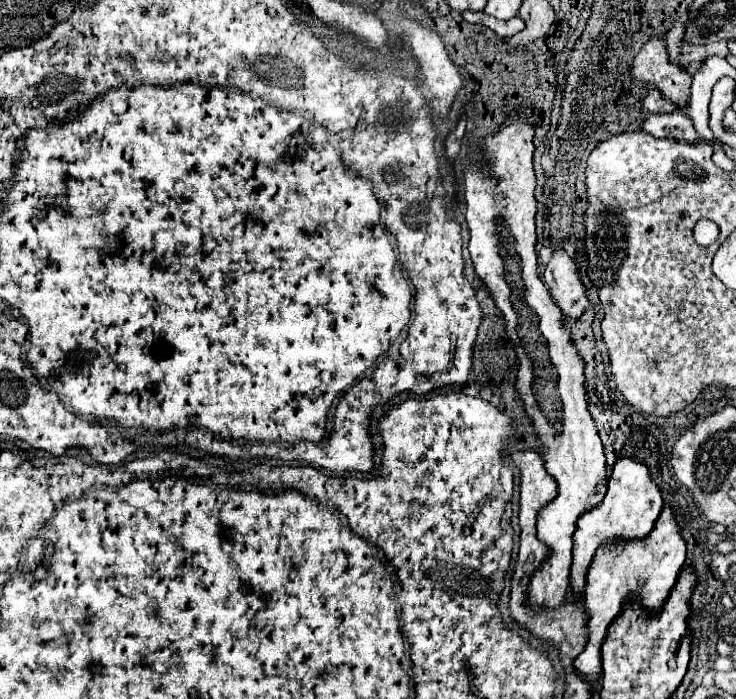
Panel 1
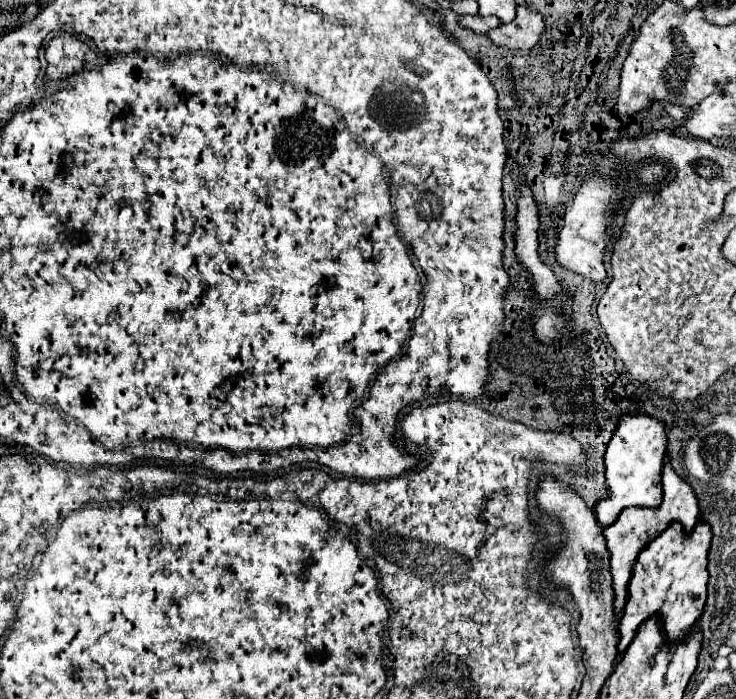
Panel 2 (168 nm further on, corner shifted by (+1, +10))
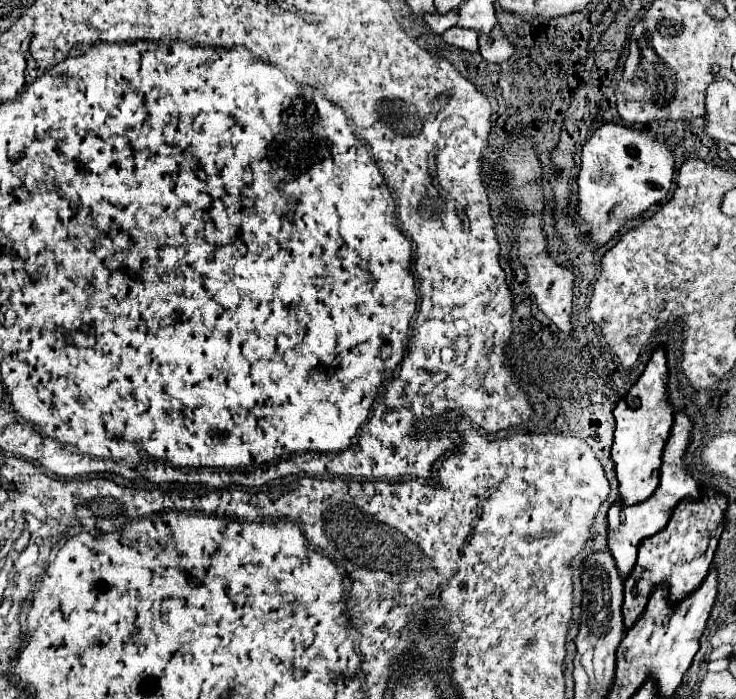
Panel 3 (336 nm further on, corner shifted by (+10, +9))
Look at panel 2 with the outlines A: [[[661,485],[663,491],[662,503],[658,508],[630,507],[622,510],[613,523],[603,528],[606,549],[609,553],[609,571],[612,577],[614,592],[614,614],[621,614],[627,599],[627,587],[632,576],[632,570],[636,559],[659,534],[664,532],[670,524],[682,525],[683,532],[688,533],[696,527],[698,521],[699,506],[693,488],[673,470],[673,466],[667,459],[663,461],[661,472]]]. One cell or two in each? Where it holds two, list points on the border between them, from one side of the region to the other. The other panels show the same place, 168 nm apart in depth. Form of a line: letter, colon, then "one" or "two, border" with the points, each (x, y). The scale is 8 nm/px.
A: one

